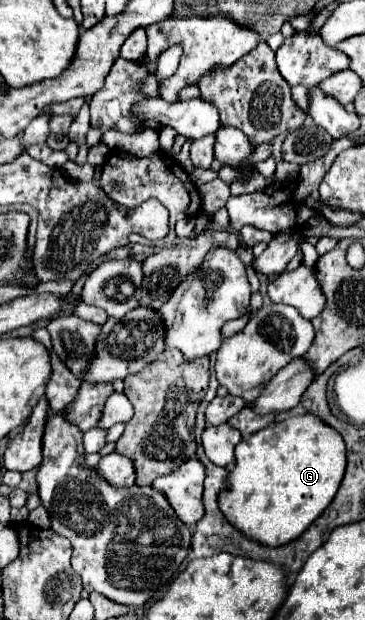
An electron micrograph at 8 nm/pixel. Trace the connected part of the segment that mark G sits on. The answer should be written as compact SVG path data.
M317 414L291 416L251 434L235 446L235 470L229 472L219 508L245 536L279 546L301 536L331 504L345 474L345 440Z

